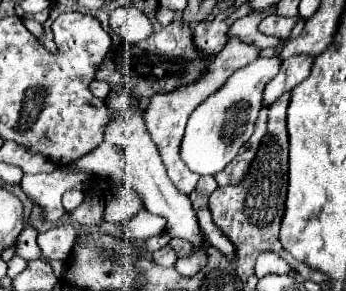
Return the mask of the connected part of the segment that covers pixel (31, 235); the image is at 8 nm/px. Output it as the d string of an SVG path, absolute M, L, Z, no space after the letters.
M24 227L24 231L18 237L18 245L16 245L16 255L24 257L26 261L32 261L36 257L42 257L38 243L36 243L38 231L34 227Z

